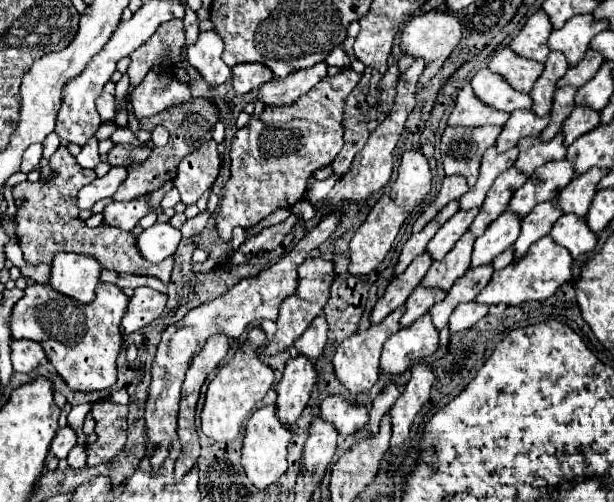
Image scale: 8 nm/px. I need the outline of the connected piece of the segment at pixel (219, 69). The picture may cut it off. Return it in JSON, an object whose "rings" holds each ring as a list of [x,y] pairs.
{"rings":[[[215,30],[199,32],[197,40],[187,50],[187,60],[199,70],[203,80],[215,88],[231,78],[231,68],[221,60],[223,40]]]}

